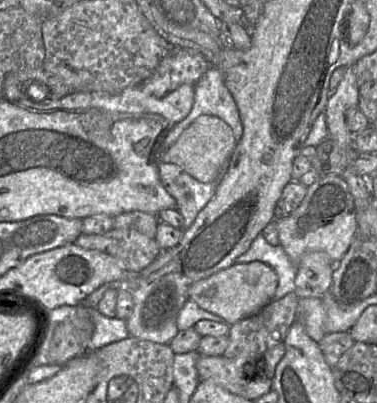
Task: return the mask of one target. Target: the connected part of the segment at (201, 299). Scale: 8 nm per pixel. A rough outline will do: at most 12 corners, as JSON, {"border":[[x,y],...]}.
{"border":[[235,263],[193,283],[189,299],[232,325],[278,286],[267,264]]}

